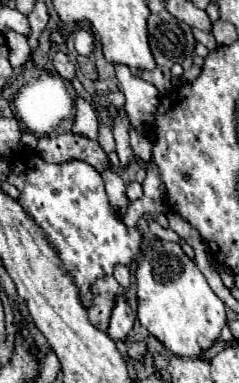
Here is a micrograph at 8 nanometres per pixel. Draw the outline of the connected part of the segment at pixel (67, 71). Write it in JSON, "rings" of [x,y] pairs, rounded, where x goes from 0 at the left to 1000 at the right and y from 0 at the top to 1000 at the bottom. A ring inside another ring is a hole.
{"rings":[[[230,136],[222,141],[222,172],[230,172],[230,183],[272,204],[272,209],[297,209],[305,198],[314,198],[314,172],[305,172],[305,162],[289,157],[289,146],[272,141],[272,136]]]}

